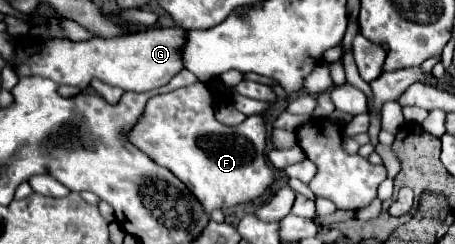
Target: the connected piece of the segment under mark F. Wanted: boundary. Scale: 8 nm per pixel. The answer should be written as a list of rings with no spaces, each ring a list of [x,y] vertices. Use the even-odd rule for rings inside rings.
[[[195,82],[191,86],[179,88],[169,94],[153,96],[147,102],[145,112],[137,120],[137,124],[127,132],[127,140],[145,152],[155,164],[169,168],[181,182],[189,186],[189,190],[197,196],[197,200],[205,206],[205,212],[213,212],[215,208],[231,208],[241,202],[249,202],[261,196],[275,180],[273,170],[267,166],[263,148],[265,148],[265,120],[261,116],[247,116],[239,126],[225,126],[215,120],[211,108],[211,92],[203,82]]]

